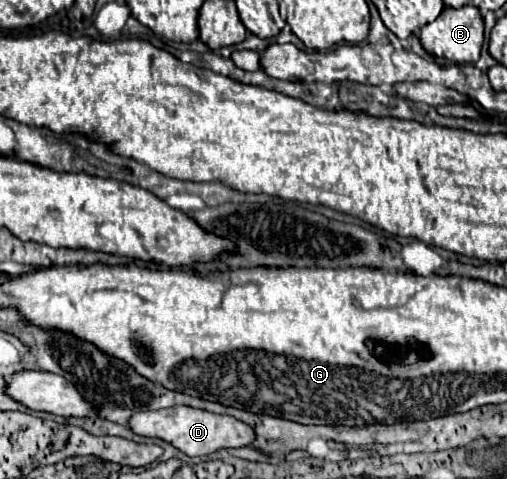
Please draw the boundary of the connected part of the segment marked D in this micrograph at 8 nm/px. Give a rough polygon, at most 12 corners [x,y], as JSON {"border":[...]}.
{"border":[[193,407],[133,413],[135,435],[189,457],[253,441],[249,425]]}

